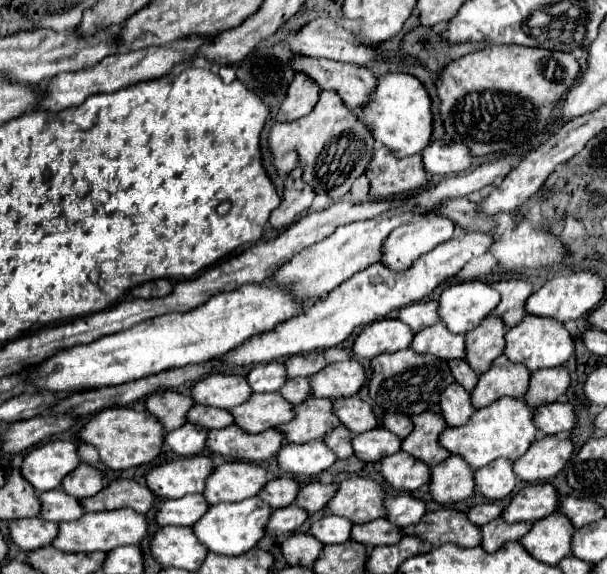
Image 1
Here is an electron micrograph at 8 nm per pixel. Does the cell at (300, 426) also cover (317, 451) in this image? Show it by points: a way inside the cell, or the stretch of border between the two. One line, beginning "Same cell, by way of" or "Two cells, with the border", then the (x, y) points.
Two cells, with the border (285, 443), (303, 444), (306, 442), (323, 439)

